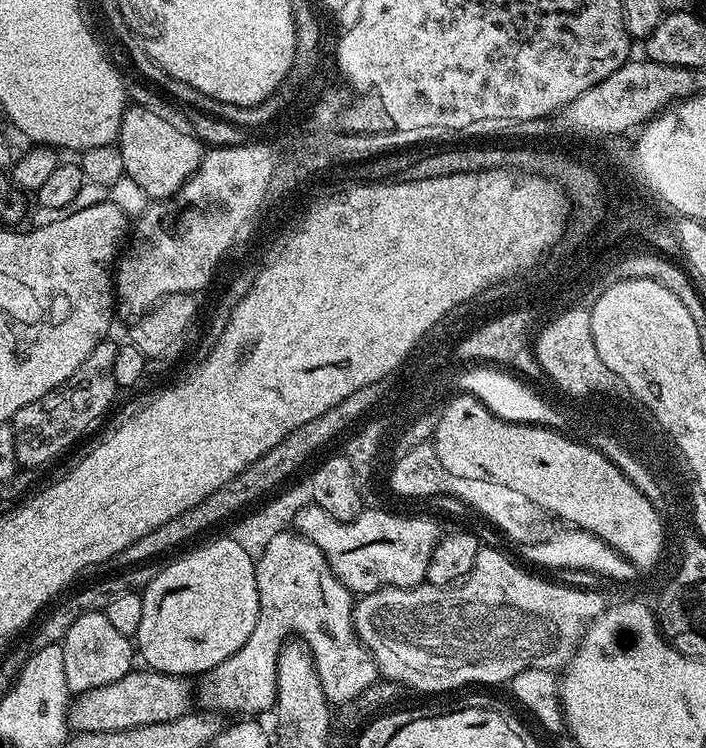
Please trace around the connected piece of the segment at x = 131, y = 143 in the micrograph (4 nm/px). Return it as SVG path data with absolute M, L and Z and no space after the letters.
M125 107L118 147L124 163L124 175L129 176L153 201L175 196L181 185L196 173L205 149L200 148L193 134L182 134L175 126L146 108Z

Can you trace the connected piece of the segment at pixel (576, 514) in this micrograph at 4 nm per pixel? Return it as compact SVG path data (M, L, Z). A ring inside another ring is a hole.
M455 395L444 405L434 433L434 447L436 457L442 466L446 466L446 470L450 470L450 474L458 474L461 478L488 478L518 490L523 497L530 498L553 517L561 516L565 525L602 538L602 542L618 550L618 554L625 556L638 570L650 567L664 548L666 524L655 513L654 506L648 508L648 503L644 503L640 496L636 496L636 492L632 492L632 488L628 488L628 484L620 478L621 471L617 467L606 464L593 452L572 448L572 444L564 444L564 440L548 436L548 432L538 432L534 424L503 420L471 395Z

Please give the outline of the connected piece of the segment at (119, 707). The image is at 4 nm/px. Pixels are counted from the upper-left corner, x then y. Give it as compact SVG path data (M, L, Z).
M130 671L118 678L118 682L110 682L77 695L68 709L69 725L76 732L134 730L140 726L154 726L155 723L182 718L193 707L194 688L188 685L191 684L189 677L175 676L169 672L143 671Z

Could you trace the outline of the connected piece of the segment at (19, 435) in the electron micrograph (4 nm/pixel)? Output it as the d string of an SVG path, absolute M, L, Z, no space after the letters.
M105 338L90 350L90 358L66 378L59 388L50 390L42 398L22 406L18 414L11 418L14 430L14 448L16 463L24 468L42 469L43 464L60 456L71 444L76 444L104 415L108 407L116 400L118 389L114 382L114 358L116 357L117 341Z

